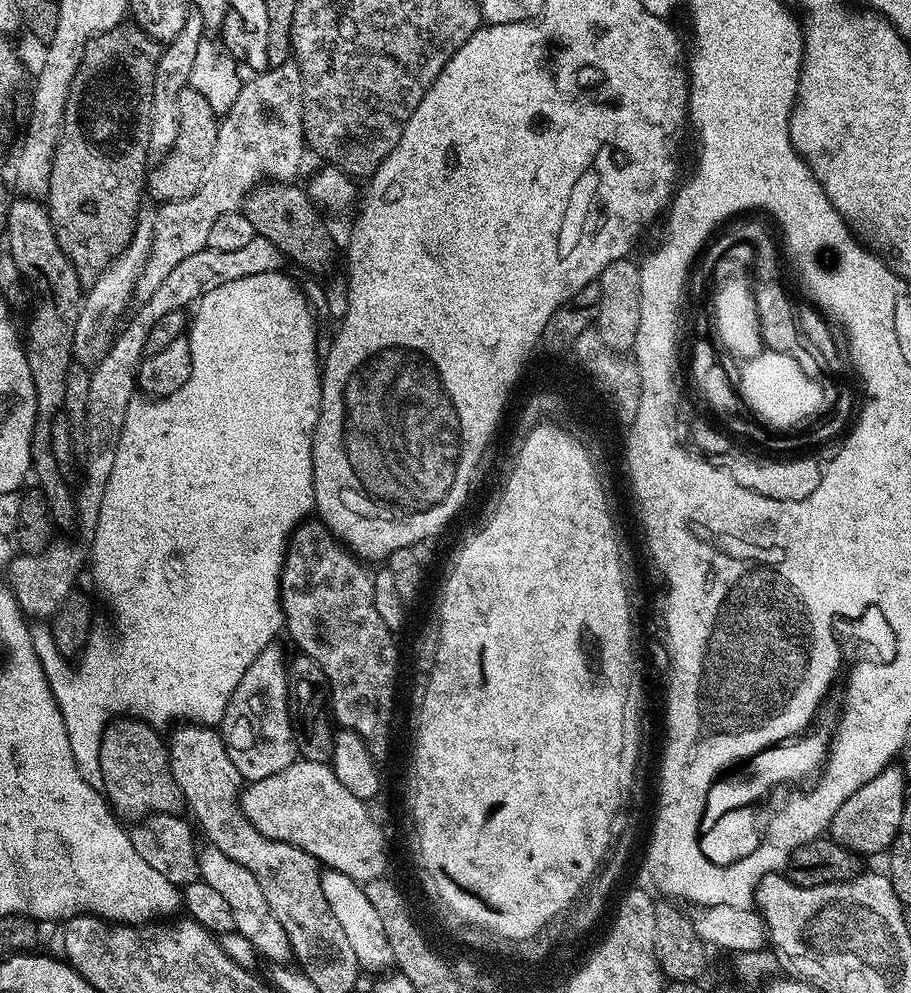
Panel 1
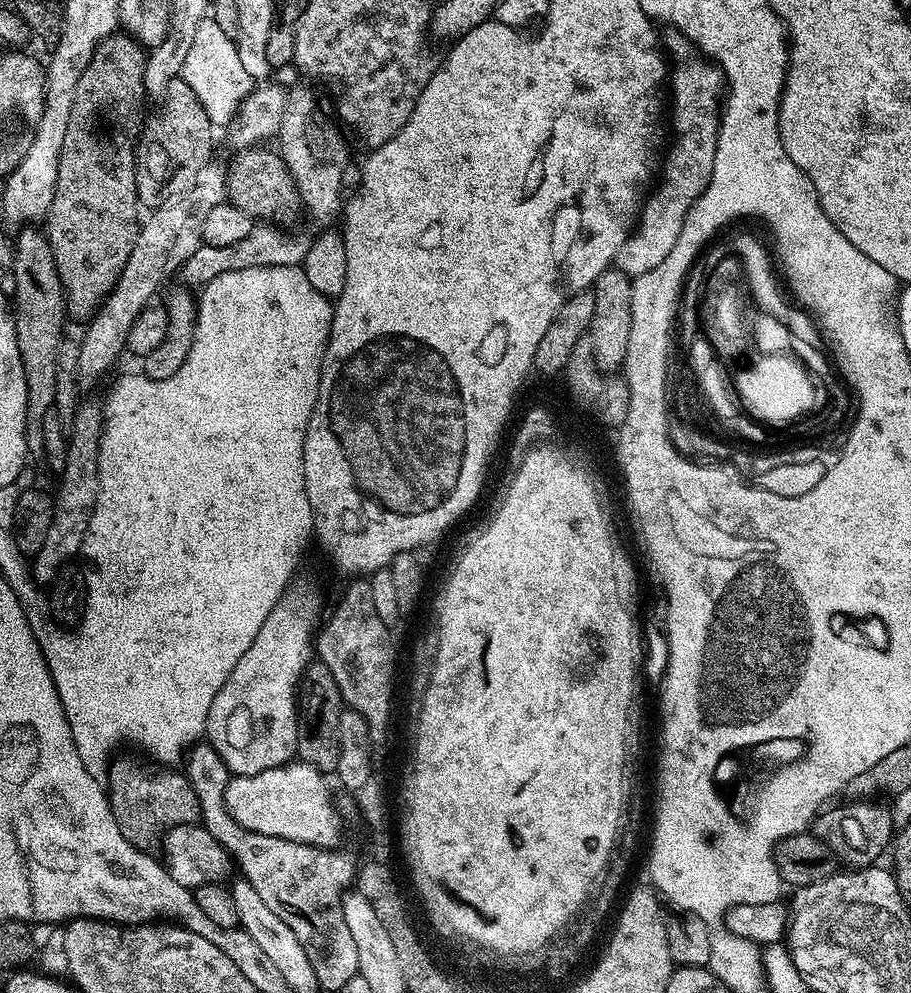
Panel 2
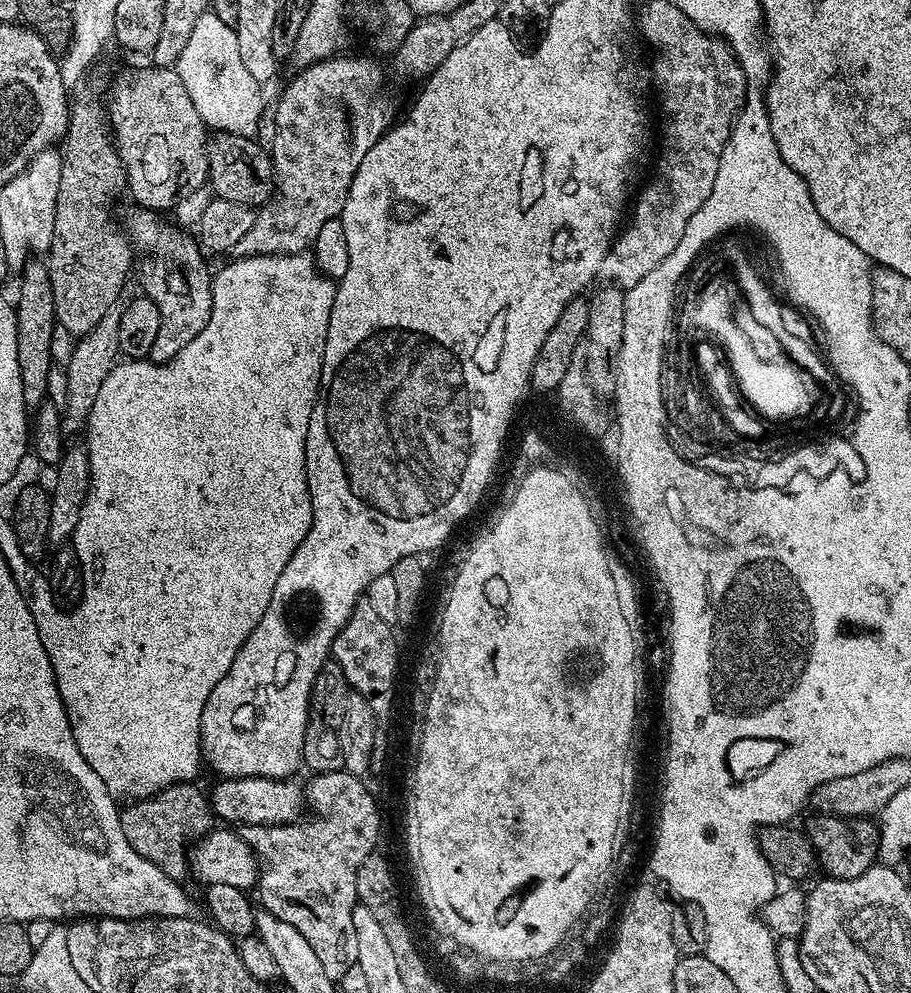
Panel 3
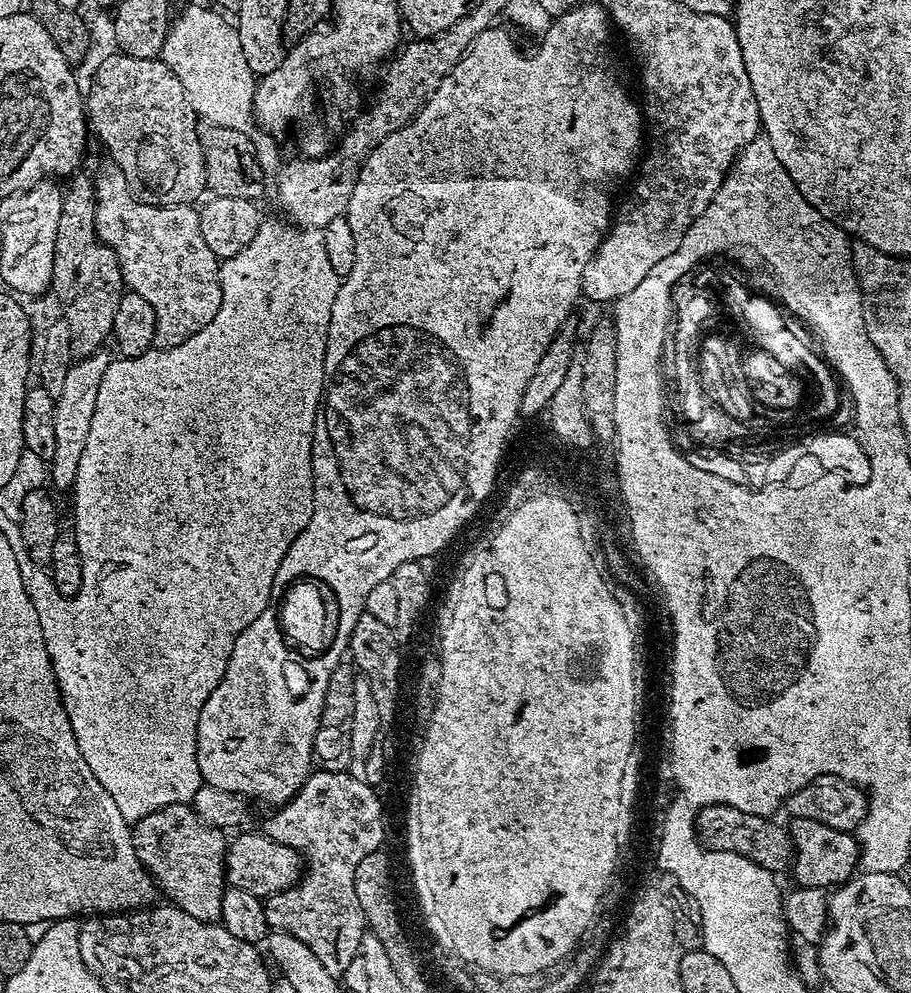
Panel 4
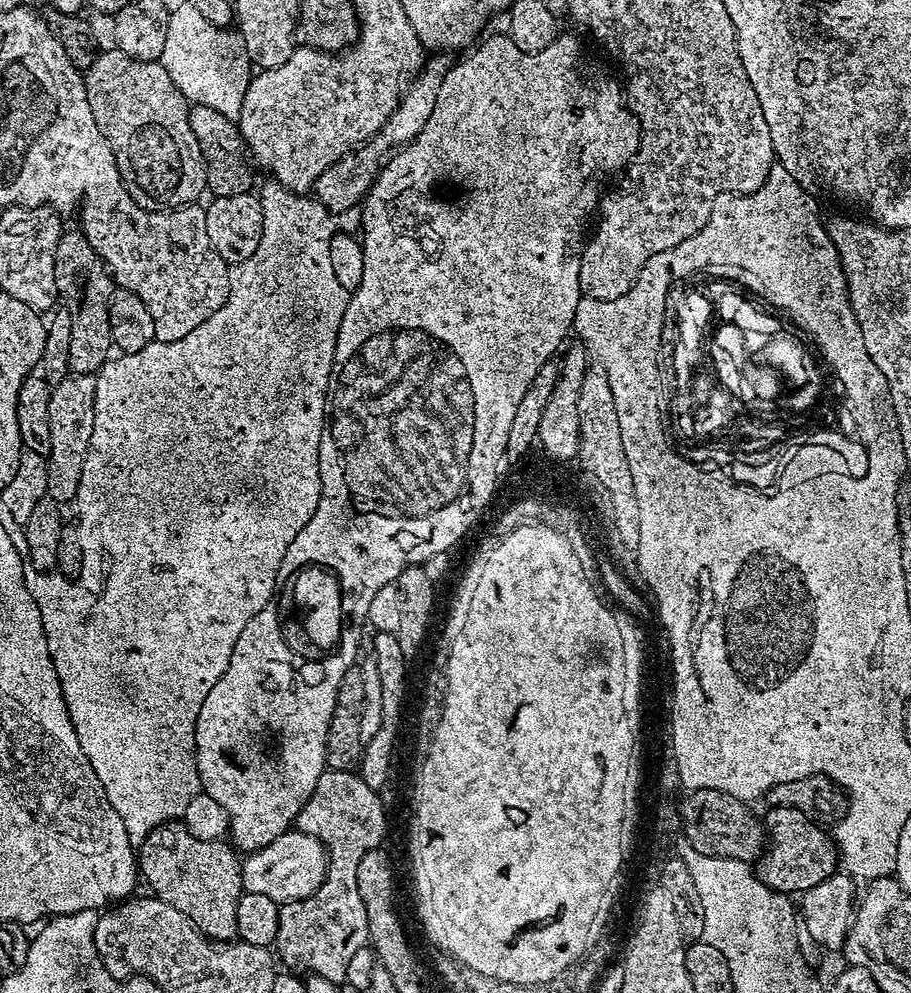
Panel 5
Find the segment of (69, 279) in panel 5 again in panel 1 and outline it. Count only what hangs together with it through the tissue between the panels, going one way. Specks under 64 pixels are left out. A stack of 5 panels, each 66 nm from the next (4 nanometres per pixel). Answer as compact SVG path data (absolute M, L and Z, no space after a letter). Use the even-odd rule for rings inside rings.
M135 22L119 24L84 43L80 65L70 82L60 140L52 159L46 207L58 246L62 246L84 286L93 284L112 260L122 254L135 232L141 213L140 194L145 193L150 164L150 104L161 49L161 41L150 38Z

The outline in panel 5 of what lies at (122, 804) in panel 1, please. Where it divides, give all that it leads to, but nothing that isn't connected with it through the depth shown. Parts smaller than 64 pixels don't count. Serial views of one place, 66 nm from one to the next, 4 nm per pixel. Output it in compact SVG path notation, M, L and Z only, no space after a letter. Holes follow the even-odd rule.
M183 823L160 824L138 844L138 872L149 884L151 895L184 913L197 931L209 940L232 942L237 939L236 910L240 887L237 853L223 839L194 838Z

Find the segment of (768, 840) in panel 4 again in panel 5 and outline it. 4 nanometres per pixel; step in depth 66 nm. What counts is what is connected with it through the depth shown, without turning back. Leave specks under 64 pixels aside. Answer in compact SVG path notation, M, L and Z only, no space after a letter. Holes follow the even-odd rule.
M698 788L687 793L688 797L678 804L678 828L684 831L691 851L698 856L712 856L715 860L743 860L755 862L760 859L766 848L766 828L751 812L749 805L743 800L734 798L722 790L706 790Z

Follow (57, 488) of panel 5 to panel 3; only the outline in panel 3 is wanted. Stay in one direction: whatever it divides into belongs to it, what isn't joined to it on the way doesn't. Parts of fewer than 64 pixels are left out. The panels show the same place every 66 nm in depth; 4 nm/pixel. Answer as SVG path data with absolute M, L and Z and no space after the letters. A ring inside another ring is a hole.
M119 307L110 309L106 318L102 318L102 322L94 326L94 330L90 330L76 341L76 349L73 352L70 366L65 372L68 391L61 413L62 430L65 435L70 436L78 431L81 433L85 429L89 412L94 406L94 398L98 398L98 390L102 387L102 382L106 382L106 374L110 374L110 370L118 363L120 311Z

